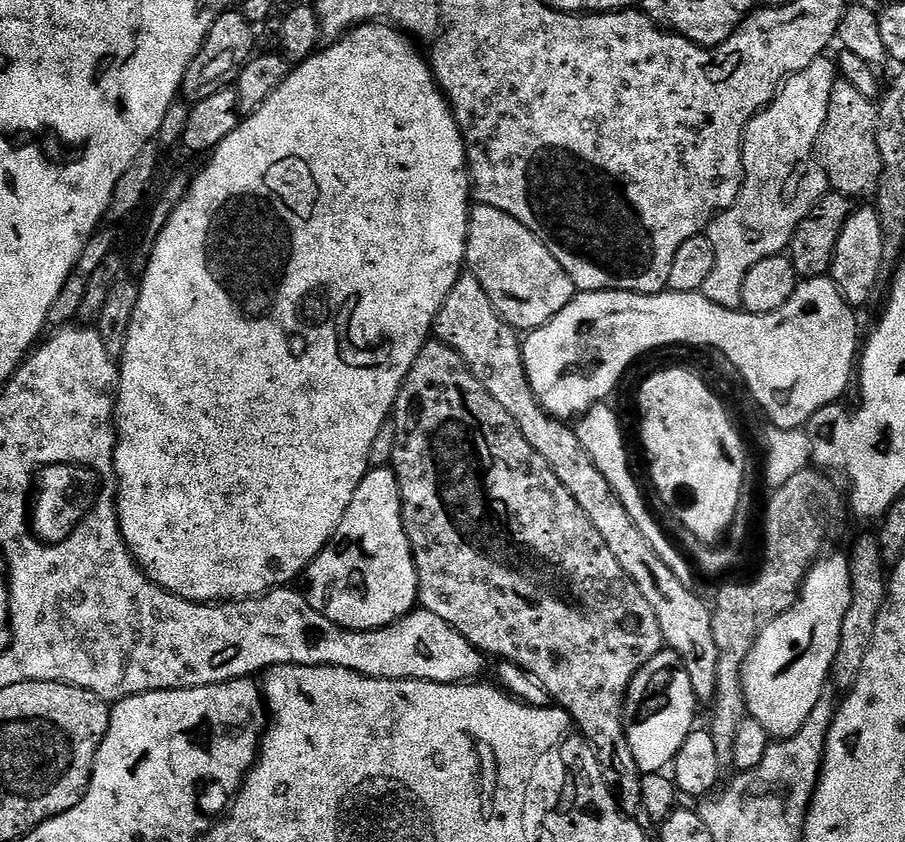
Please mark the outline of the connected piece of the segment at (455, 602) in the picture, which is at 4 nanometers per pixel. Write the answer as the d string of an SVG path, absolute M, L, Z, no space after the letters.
M439 342L425 343L420 357L416 359L414 366L410 366L400 388L394 409L394 423L396 433L390 467L398 478L404 529L412 547L412 557L420 579L419 603L426 610L430 610L430 614L438 614L442 622L450 622L450 626L454 626L458 634L465 636L473 646L489 657L501 656L502 659L532 672L539 684L557 699L557 705L567 712L571 721L575 725L578 724L579 733L591 743L605 780L616 784L620 780L626 782L630 776L637 775L636 762L624 732L622 709L633 676L664 648L661 627L650 602L633 586L614 554L607 549L606 542L598 530L586 518L574 498L570 497L562 482L558 481L558 476L554 474L549 463L522 438L514 418L510 418L510 414L506 414L506 410L502 410L502 406L498 406L498 402L494 402L494 398L490 398L486 390L482 390L482 386L471 376L468 367L454 350Z

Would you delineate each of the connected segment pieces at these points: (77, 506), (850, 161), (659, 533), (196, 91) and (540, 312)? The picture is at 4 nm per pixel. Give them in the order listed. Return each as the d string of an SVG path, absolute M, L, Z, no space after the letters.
M49 464L39 469L35 473L34 483L30 488L30 531L32 535L37 540L44 541L45 544L60 544L87 518L93 504L96 503L97 495L98 477L91 468L82 468L78 464Z
M837 78L830 90L830 106L826 114L824 128L818 141L818 163L828 175L831 191L840 192L845 198L857 198L875 193L880 181L880 151L876 145L877 105L863 97L846 79Z
M604 402L595 404L593 408L589 408L575 421L577 424L574 424L574 431L578 442L582 442L582 446L586 446L586 454L590 454L592 464L598 466L598 470L602 470L606 482L610 482L613 493L622 502L622 506L626 506L630 518L640 528L641 534L646 537L648 544L654 549L660 560L666 562L666 566L670 566L670 570L674 570L674 574L678 574L680 580L691 581L693 569L690 567L689 561L685 559L682 552L682 557L680 557L679 550L664 537L663 530L656 525L655 518L648 513L648 508L644 505L643 498L640 497L640 488L636 485L635 478L632 477L631 466L628 465L628 448L624 445L624 432L620 429L620 420L616 417L615 410L607 408L608 406Z
M243 11L223 12L214 22L204 44L186 70L182 85L183 99L188 102L205 100L210 98L210 94L218 94L218 90L235 85L241 68L252 59L257 51L256 32L257 29L244 17Z
M476 204L468 213L466 264L471 275L482 282L482 290L486 290L492 305L517 330L541 328L578 292L570 274L558 266L558 258L542 246L539 238L510 214L494 210L494 206Z

